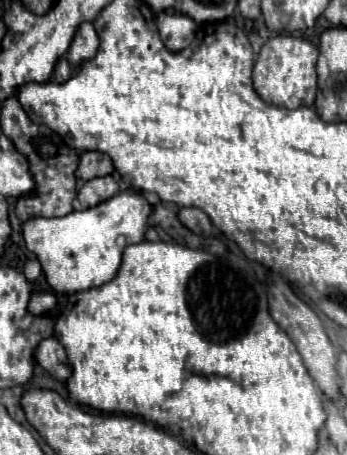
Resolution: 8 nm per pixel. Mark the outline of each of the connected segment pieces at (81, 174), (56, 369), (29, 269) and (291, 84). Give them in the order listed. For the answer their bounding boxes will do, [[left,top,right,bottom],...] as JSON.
[[77,151,113,181],[35,337,71,381],[23,259,41,283],[253,35,319,109]]

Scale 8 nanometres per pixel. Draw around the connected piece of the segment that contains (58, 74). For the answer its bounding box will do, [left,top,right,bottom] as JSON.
[53,57,73,83]

